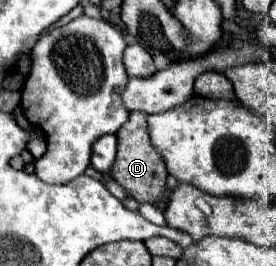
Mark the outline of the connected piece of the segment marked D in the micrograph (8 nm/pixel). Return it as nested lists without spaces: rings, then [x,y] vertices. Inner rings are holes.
[[[130,113],[128,121],[120,127],[118,137],[118,151],[116,161],[110,169],[110,177],[120,183],[126,193],[136,199],[138,203],[160,203],[166,195],[166,165],[162,155],[152,147],[148,139],[148,125],[146,125],[146,113]]]

